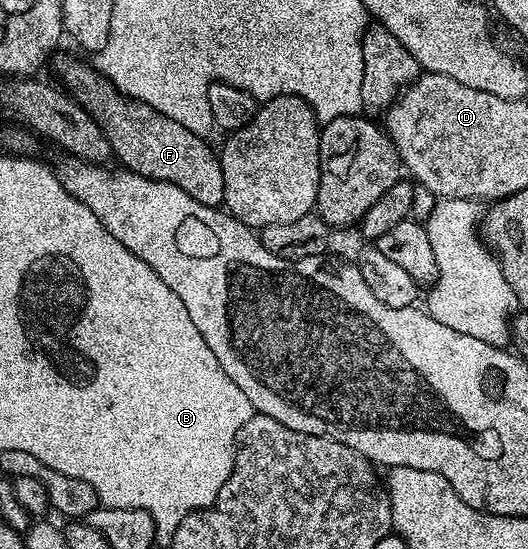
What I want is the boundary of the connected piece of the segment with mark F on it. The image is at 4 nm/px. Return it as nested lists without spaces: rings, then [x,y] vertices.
[[[80,62],[74,63],[65,72],[64,82],[67,93],[71,94],[88,111],[91,118],[100,125],[102,132],[108,137],[108,143],[112,146],[115,161],[120,161],[117,163],[123,169],[133,170],[135,174],[141,174],[144,178],[174,184],[178,188],[182,188],[182,192],[194,196],[194,200],[198,200],[198,204],[219,207],[223,203],[224,181],[222,180],[220,160],[217,151],[211,150],[205,139],[190,132],[190,128],[182,128],[182,124],[178,120],[170,120],[170,116],[150,108],[146,103],[131,101],[125,94],[120,93],[119,89],[113,86],[107,78],[103,77],[95,65],[83,66]]]

